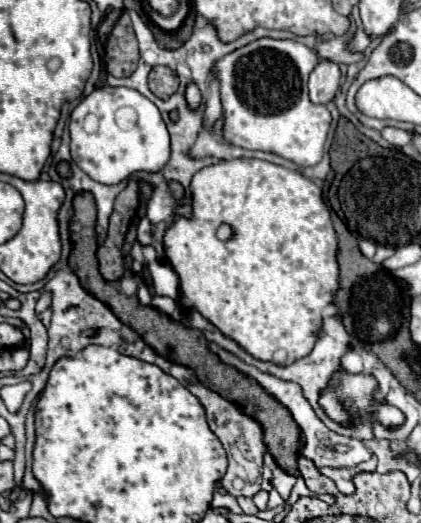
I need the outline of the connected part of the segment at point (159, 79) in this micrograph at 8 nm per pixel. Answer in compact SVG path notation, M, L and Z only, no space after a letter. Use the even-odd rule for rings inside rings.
M156 66L148 74L148 86L150 86L152 94L166 100L178 90L178 76L168 66Z

